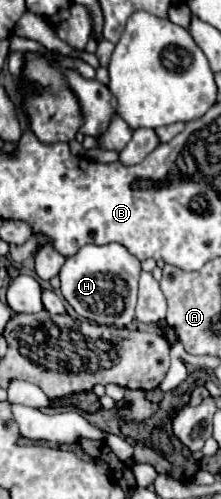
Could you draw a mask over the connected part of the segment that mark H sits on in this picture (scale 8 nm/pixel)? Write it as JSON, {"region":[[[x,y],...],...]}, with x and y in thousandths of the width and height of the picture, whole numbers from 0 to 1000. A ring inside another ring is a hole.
{"region":[[[543,487],[489,491],[380,491],[335,515],[308,515],[281,543],[281,591],[335,615],[362,635],[407,643],[570,655],[606,639],[615,587],[624,587],[624,555],[633,555],[633,523],[570,503]]]}

